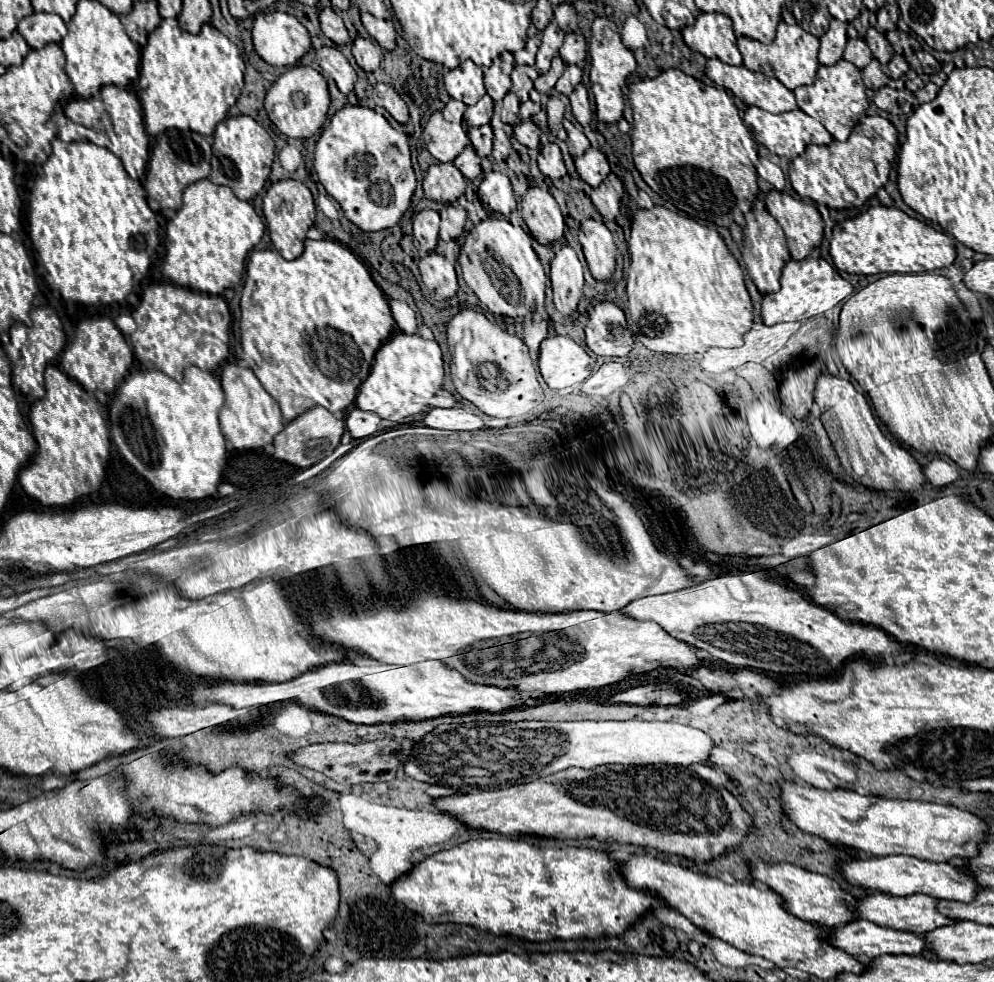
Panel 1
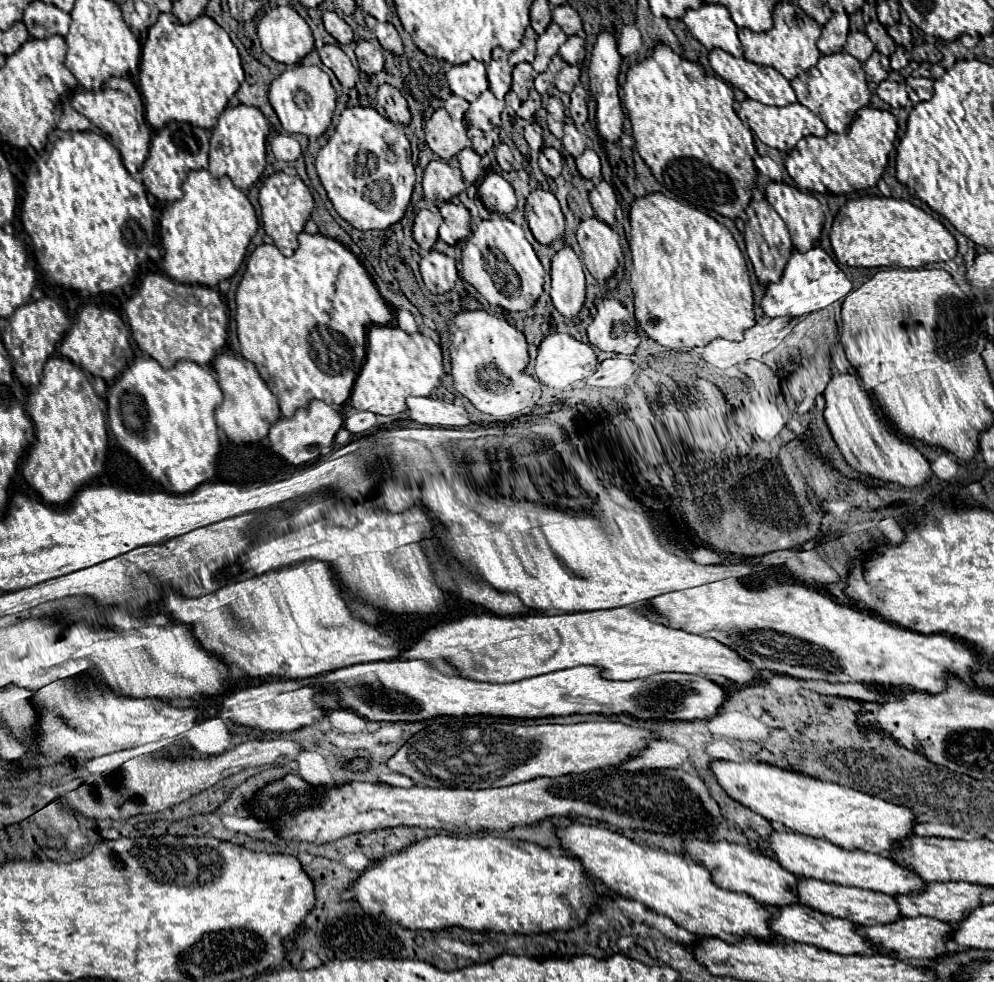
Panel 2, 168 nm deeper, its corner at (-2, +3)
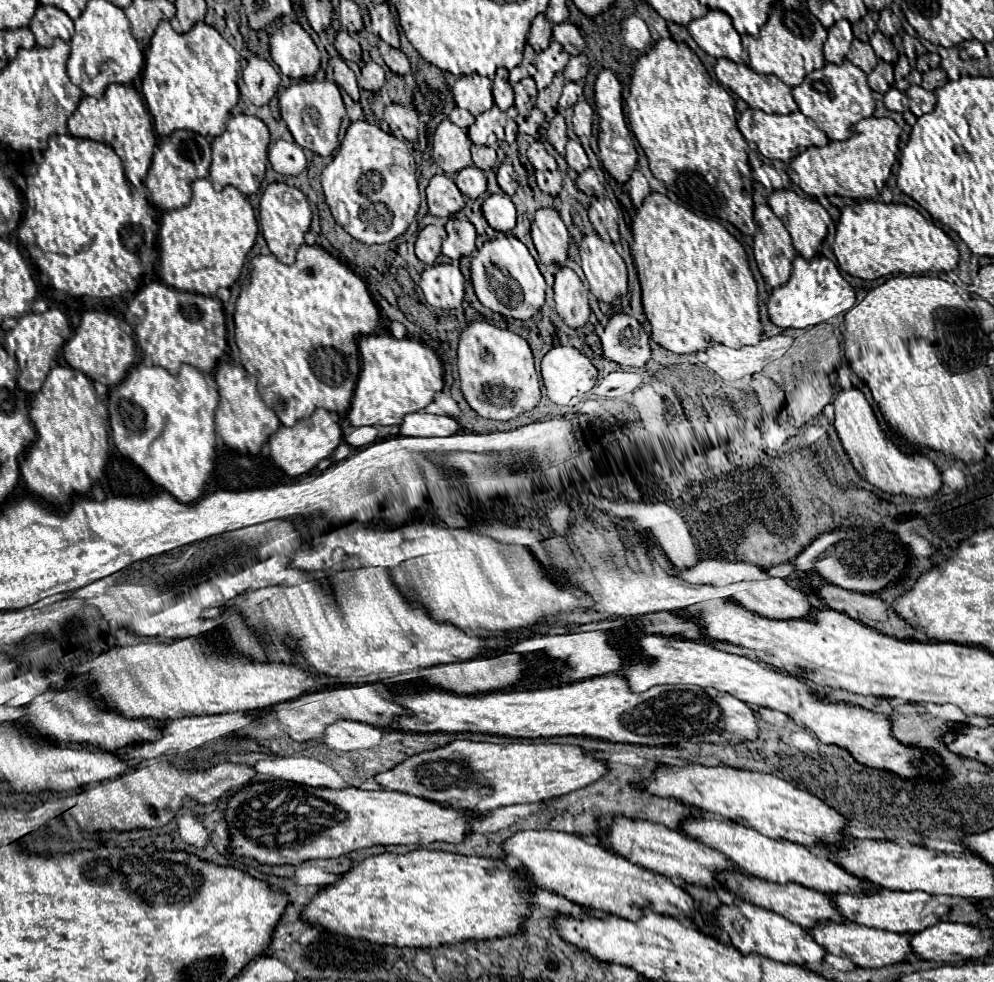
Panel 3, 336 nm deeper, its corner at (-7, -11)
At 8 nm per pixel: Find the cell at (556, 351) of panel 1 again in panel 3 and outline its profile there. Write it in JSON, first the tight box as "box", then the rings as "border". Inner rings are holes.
{"box":[542,346,598,404],"border":[[[554,346],[544,358],[542,358],[542,378],[546,386],[546,394],[556,404],[568,404],[574,396],[582,396],[590,392],[596,386],[598,370],[596,366],[580,354],[574,346]]]}

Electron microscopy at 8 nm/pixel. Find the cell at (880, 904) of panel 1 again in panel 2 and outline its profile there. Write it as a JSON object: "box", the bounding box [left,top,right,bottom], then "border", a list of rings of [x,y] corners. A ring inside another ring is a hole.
{"box":[795,878,899,926],"border":[[[799,878],[795,884],[795,896],[797,904],[807,906],[815,912],[827,914],[831,918],[845,918],[855,924],[863,926],[875,926],[875,924],[891,924],[899,920],[899,908],[895,908],[895,898],[889,894],[873,892],[873,890],[863,890],[855,886],[841,886],[841,884],[829,884],[829,882],[819,882],[819,880],[807,880]]]}

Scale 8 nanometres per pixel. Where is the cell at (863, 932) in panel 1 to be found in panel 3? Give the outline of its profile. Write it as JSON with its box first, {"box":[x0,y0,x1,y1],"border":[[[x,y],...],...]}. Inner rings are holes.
{"box":[718,902,826,964],"border":[[[740,902],[738,906],[720,906],[718,908],[720,926],[730,934],[732,944],[742,954],[760,954],[770,960],[790,962],[790,964],[822,964],[826,958],[824,946],[820,946],[808,930],[796,926],[788,918],[780,914],[772,914],[772,910],[760,910],[760,906],[752,906],[750,902]]]}

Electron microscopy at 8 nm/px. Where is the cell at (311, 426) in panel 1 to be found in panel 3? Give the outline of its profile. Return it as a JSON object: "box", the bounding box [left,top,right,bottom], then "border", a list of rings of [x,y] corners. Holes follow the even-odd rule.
{"box":[268,408,342,478],"border":[[[318,408],[312,416],[298,420],[290,428],[280,426],[278,432],[272,434],[272,438],[268,440],[268,446],[270,446],[270,454],[272,454],[272,460],[276,462],[276,466],[280,466],[288,476],[296,478],[300,474],[314,470],[320,460],[330,458],[340,442],[342,442],[340,426],[330,418],[328,410]]]}

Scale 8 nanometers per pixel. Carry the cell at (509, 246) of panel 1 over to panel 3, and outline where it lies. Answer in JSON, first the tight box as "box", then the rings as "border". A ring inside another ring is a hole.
{"box":[470,234,546,320],"border":[[[502,234],[494,240],[488,240],[478,250],[478,254],[472,258],[470,280],[474,284],[478,300],[504,318],[530,320],[544,304],[546,282],[536,266],[536,260],[528,252],[528,248],[512,234]]]}

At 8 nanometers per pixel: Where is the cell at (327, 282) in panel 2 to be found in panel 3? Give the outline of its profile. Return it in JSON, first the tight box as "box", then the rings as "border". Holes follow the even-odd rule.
{"box":[236,244,380,426],"border":[[[302,244],[296,262],[286,266],[276,256],[256,256],[250,260],[250,282],[236,300],[236,344],[240,348],[242,366],[256,374],[258,392],[264,402],[276,412],[284,426],[294,426],[296,420],[308,418],[316,408],[346,414],[360,374],[358,336],[376,334],[380,330],[380,312],[368,294],[368,288],[353,270],[338,262],[320,246]]]}

